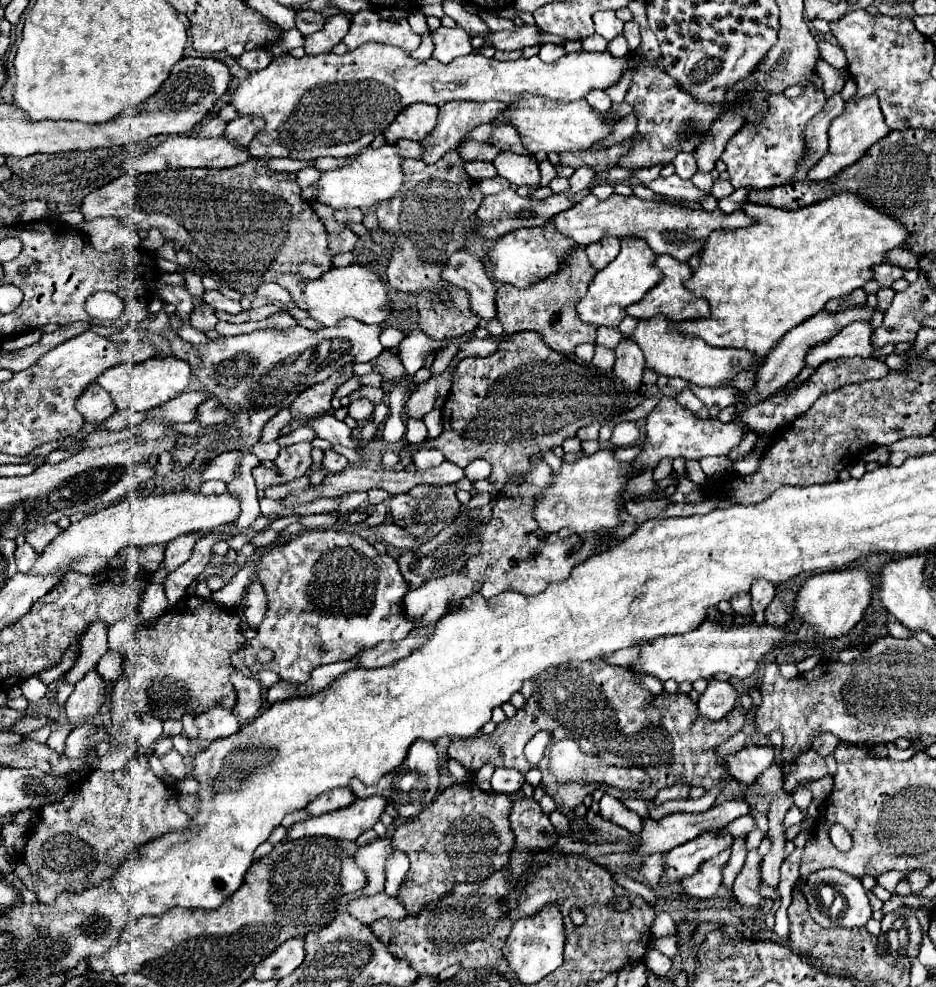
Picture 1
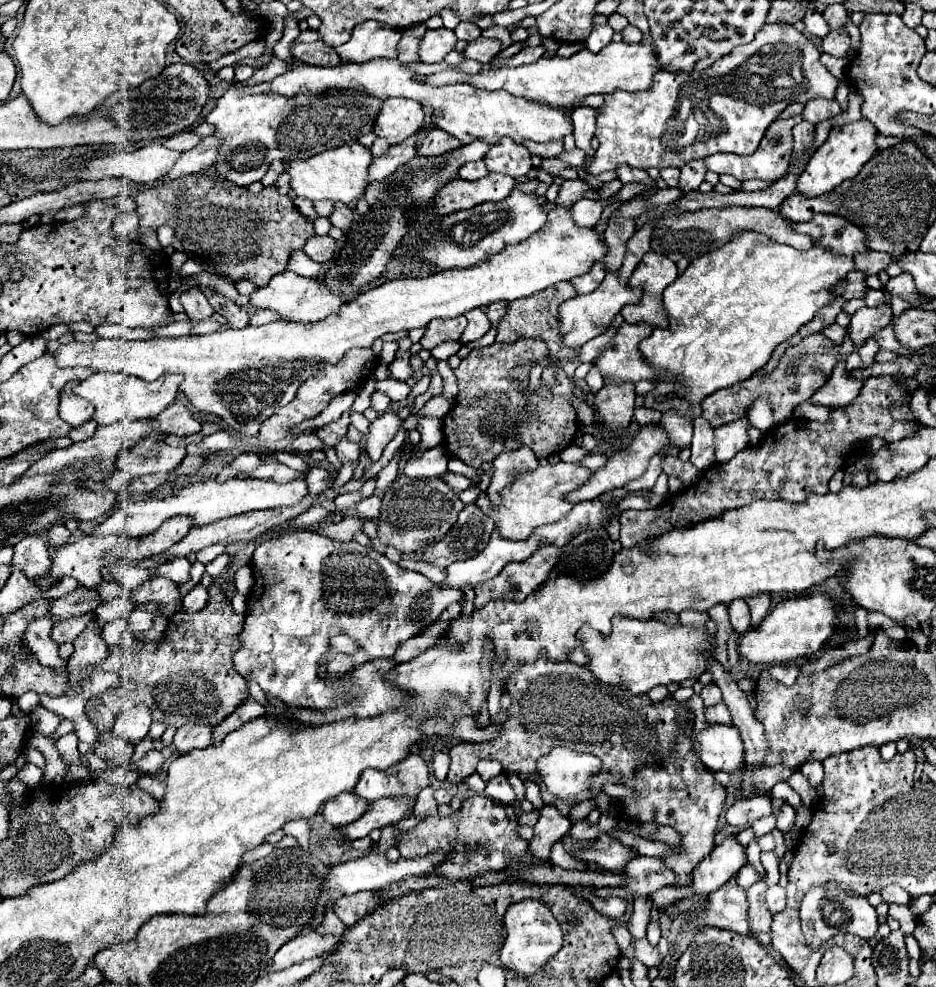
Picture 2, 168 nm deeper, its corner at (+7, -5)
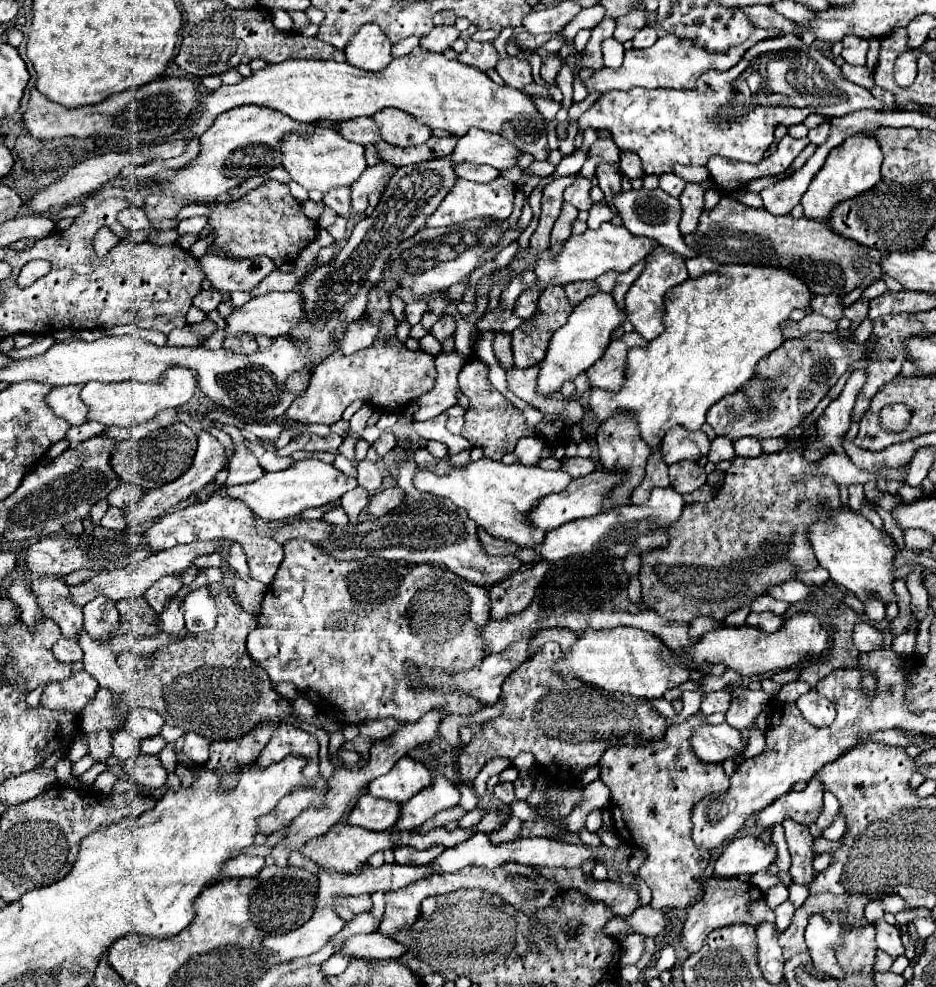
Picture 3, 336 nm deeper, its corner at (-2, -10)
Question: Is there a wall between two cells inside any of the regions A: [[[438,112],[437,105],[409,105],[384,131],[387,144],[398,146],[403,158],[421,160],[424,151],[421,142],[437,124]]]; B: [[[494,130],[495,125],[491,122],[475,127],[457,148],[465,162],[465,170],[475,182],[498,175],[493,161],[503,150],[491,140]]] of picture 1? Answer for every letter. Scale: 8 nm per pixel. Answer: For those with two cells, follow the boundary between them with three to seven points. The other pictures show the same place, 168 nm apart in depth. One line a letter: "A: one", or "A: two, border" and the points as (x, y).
A: two, border (420, 142), (417, 140), (400, 139), (394, 144)
B: two, border (465, 162), (469, 160), (489, 160), (492, 162)

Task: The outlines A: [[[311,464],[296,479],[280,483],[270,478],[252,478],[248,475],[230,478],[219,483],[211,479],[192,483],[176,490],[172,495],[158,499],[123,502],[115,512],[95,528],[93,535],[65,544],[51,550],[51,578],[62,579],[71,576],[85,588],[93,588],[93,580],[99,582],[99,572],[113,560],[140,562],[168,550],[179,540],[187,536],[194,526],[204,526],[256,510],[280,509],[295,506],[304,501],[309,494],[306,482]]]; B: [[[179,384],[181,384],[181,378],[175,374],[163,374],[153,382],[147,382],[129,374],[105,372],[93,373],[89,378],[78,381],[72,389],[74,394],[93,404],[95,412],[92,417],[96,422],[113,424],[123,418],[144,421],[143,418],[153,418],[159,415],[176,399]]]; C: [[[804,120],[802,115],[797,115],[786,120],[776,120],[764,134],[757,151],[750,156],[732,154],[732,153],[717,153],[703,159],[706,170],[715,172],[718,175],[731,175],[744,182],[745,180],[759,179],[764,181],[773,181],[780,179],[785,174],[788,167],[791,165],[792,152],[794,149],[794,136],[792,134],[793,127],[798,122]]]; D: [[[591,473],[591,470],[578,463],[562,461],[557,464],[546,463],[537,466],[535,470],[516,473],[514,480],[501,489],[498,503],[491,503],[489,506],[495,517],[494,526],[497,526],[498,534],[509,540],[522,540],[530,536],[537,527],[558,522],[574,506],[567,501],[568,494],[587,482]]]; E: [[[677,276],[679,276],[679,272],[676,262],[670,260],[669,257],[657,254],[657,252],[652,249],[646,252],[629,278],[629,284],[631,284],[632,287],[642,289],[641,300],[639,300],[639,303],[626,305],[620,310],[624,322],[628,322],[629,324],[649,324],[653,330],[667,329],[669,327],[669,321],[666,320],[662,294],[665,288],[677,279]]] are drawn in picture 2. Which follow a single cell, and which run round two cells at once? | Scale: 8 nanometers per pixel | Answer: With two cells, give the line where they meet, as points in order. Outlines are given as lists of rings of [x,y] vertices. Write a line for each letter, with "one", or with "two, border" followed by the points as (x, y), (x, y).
A: two, border (194, 525), (187, 516), (172, 516), (142, 536), (134, 537), (124, 533), (96, 536)
B: one
C: one
D: one
E: one

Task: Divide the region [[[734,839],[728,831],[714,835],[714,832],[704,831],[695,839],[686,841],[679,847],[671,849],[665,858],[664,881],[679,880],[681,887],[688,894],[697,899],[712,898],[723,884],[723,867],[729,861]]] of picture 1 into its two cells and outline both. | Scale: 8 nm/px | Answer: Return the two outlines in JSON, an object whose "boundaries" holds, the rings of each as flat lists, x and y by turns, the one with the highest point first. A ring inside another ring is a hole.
{"boundaries":[[[704,831,695,839,686,841,679,847,671,849,665,858,664,881,682,880,699,869,704,861,716,857,725,849,731,849,734,839,728,831,714,835,714,832]],[[725,849,716,857,700,864,696,873,679,880,681,887,688,894,697,899,712,898,723,884,723,867,729,861,731,849]]]}

